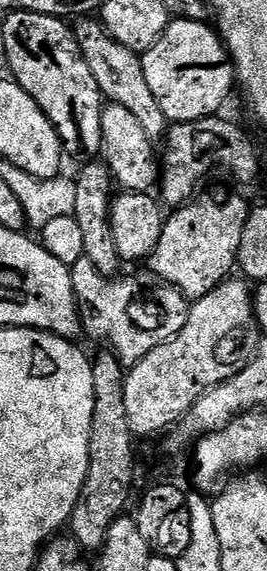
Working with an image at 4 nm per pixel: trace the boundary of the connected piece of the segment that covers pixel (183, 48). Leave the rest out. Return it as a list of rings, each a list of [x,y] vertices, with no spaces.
[[[172,18],[163,36],[142,56],[145,81],[157,97],[164,116],[171,123],[188,123],[214,116],[237,83],[237,72],[231,53],[220,32],[207,21]]]

